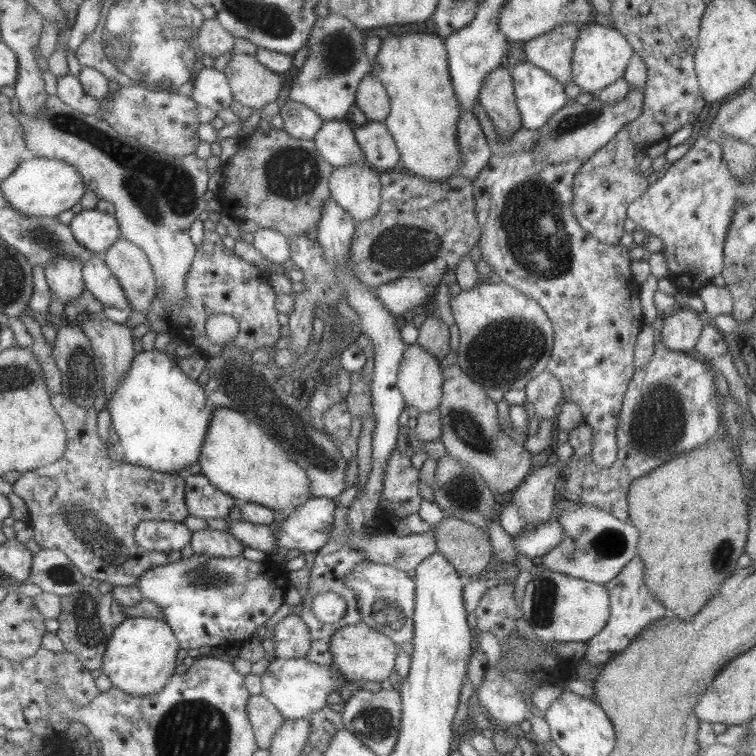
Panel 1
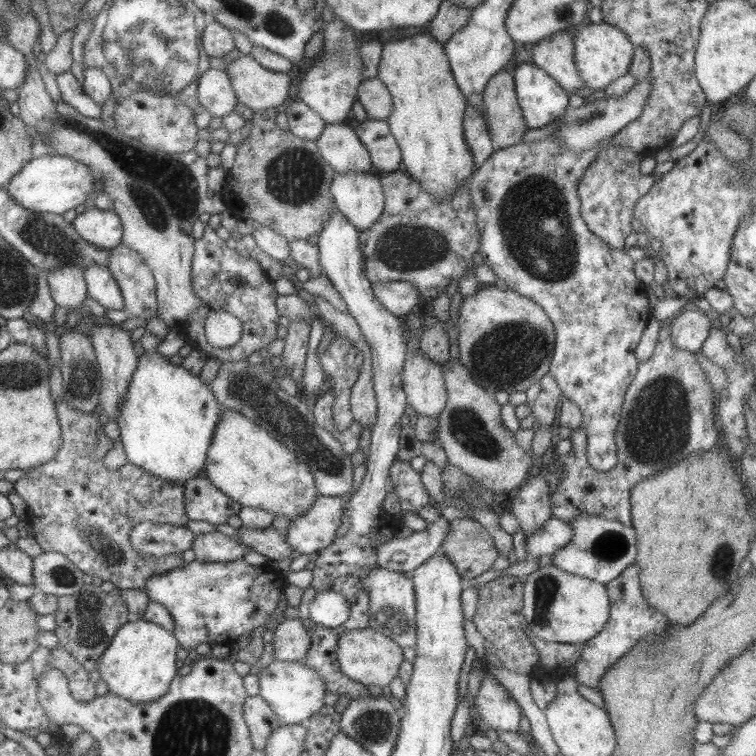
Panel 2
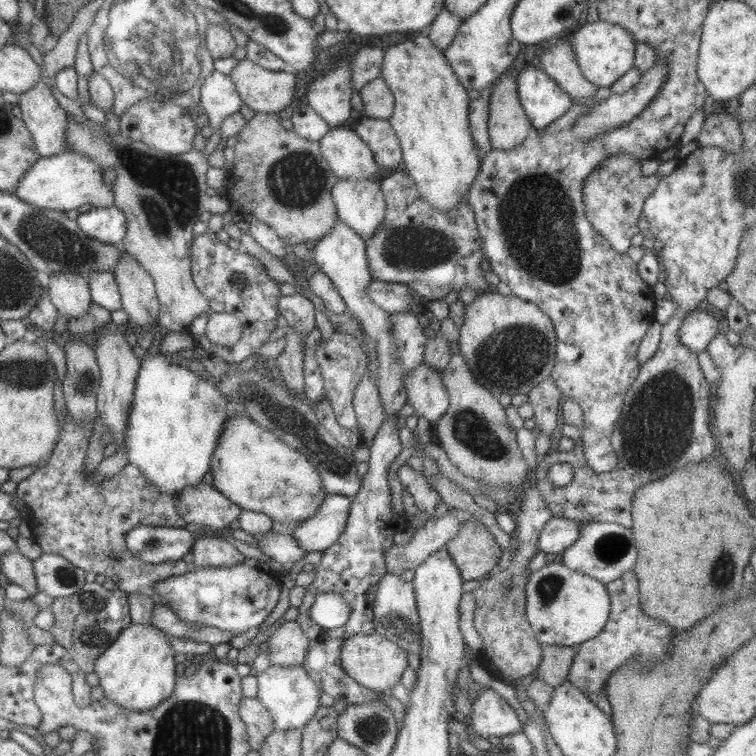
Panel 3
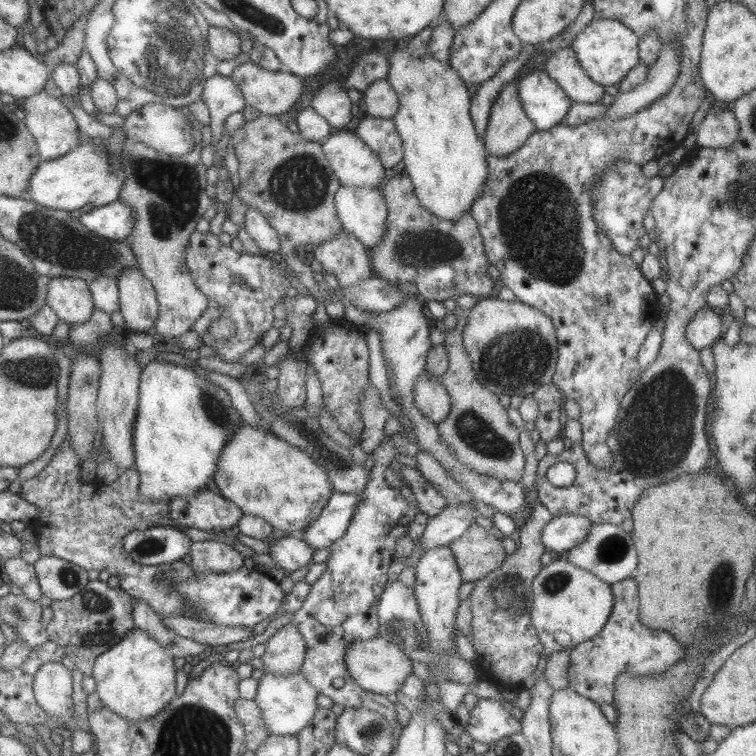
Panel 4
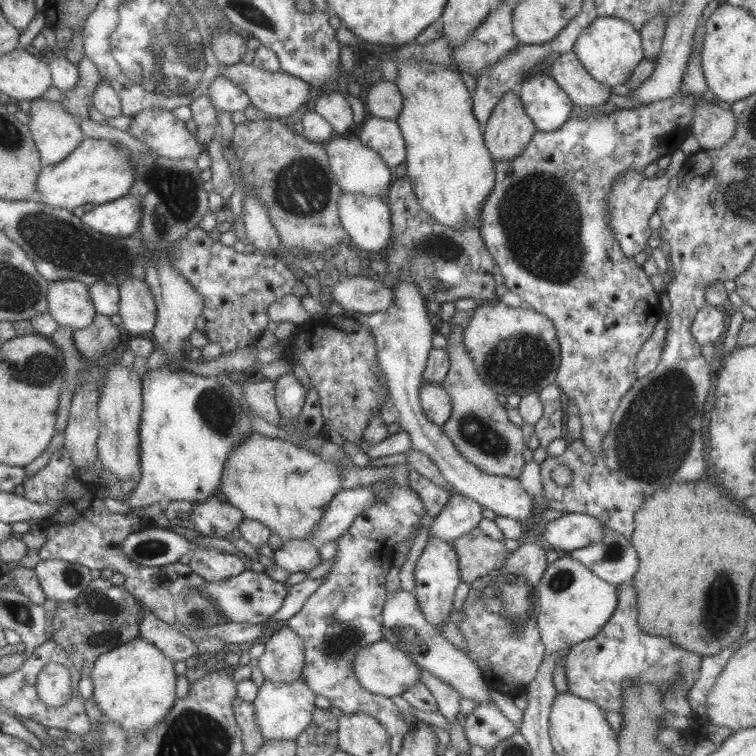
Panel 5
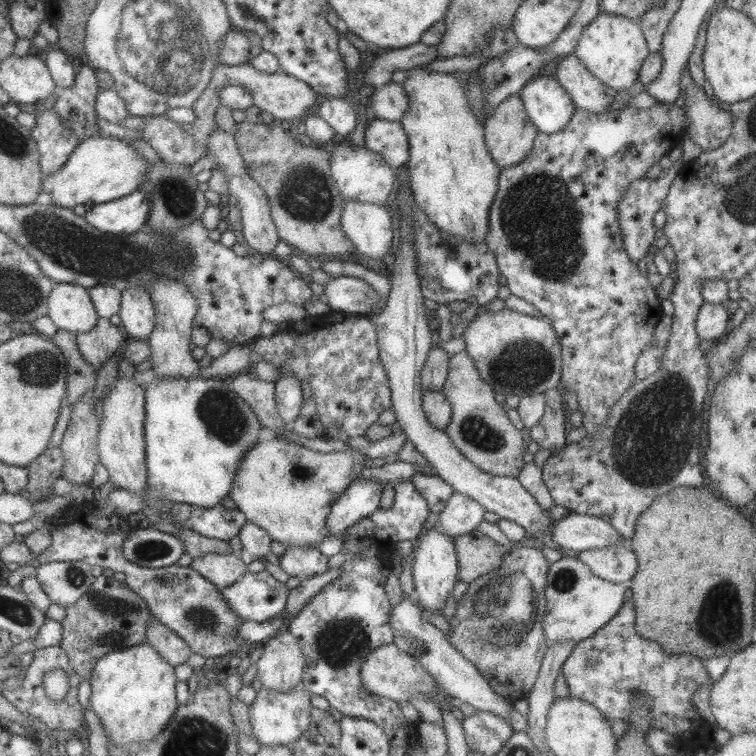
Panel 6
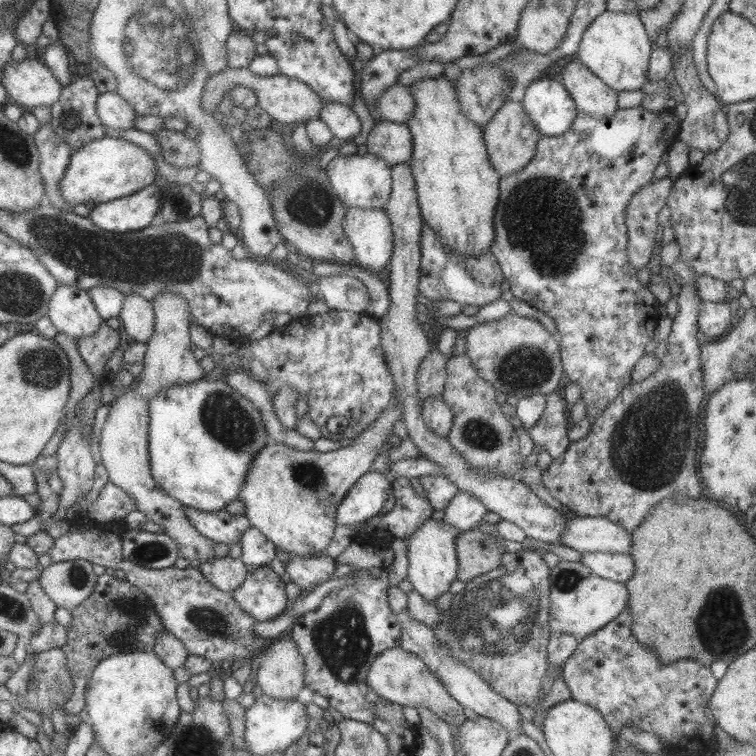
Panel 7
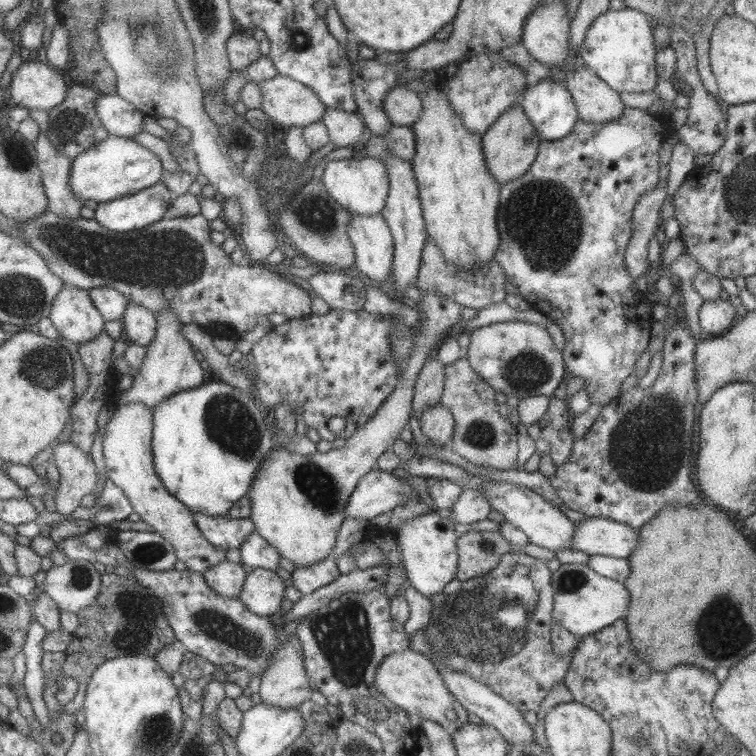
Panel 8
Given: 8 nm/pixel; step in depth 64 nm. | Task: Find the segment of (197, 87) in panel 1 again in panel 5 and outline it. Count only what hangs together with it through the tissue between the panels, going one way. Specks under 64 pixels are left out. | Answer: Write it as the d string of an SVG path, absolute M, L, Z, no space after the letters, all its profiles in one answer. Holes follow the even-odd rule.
M217 77L210 83L207 93L215 114L225 112L239 112L249 106L249 97L235 84L222 77Z

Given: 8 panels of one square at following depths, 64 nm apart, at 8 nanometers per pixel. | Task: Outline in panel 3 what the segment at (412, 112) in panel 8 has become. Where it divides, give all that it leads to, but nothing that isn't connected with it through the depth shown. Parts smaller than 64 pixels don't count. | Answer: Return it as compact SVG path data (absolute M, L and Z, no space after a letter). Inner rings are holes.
M382 78L367 82L358 91L362 100L363 116L376 119L387 119L393 112L393 95Z

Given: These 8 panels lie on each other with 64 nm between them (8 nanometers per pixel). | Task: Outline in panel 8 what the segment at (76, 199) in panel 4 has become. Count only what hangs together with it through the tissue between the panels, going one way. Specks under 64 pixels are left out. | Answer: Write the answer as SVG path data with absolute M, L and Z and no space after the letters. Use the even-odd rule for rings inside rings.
M108 135L105 140L91 144L70 161L69 193L82 202L107 202L159 182L161 169L159 158L142 145L127 137Z

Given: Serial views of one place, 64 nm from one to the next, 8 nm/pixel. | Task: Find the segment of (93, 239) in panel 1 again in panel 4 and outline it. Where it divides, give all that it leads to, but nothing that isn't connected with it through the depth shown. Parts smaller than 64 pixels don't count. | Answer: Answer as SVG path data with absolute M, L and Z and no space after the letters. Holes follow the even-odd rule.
M117 200L82 213L78 220L86 230L117 241L125 240L134 226L131 207Z

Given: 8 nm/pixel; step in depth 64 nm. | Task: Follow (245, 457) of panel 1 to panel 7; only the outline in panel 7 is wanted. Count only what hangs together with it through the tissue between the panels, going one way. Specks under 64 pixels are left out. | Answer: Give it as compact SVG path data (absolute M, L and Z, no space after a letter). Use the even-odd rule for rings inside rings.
M395 399L378 414L378 418L369 424L353 443L345 448L339 447L331 452L315 452L309 450L302 452L288 448L282 443L267 444L250 463L244 484L241 486L237 500L245 505L244 515L250 526L257 528L275 548L283 550L291 557L311 557L325 554L325 547L333 538L335 530L335 511L341 505L348 491L358 483L358 478L363 477L372 470L372 463L378 455L383 453L383 444L388 442L388 437L393 435L392 428L395 422L402 420L399 403Z

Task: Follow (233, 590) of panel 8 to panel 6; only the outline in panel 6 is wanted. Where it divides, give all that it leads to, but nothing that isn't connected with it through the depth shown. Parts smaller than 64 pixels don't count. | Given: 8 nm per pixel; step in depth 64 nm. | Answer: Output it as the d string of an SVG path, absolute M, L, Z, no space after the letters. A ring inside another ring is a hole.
M210 553L193 559L189 566L218 589L233 584L247 571L246 565L232 553Z

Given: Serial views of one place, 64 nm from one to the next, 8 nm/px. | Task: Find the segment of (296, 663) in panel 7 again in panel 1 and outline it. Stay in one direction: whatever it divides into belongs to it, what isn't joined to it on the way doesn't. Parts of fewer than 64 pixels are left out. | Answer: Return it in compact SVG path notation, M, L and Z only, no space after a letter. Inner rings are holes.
M289 614L273 627L272 640L277 658L305 657L310 650L309 630L297 615Z

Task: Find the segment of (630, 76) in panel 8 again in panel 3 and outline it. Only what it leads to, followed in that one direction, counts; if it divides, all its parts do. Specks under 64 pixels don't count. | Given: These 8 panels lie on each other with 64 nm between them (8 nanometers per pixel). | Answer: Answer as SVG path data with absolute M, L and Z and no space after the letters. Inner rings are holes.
M591 16L575 34L573 44L575 60L581 75L595 87L611 87L611 84L633 67L635 41L633 37L617 24L607 23Z

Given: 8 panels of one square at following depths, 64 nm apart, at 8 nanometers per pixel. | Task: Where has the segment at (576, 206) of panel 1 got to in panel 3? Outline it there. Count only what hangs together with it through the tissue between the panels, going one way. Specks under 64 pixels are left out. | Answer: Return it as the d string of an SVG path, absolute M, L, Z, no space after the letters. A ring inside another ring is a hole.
M625 153L615 154L605 158L599 168L591 171L581 186L587 221L593 230L607 240L612 249L620 253L626 253L631 246L631 237L641 232L637 228L637 221L642 214L643 202L653 192L659 179L657 174L643 176L639 167L637 158Z

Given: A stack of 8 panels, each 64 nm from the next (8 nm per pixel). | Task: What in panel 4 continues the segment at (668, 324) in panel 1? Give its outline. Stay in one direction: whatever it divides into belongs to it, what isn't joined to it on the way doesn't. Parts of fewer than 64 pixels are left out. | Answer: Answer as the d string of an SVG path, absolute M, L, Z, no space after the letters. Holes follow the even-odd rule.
M712 307L700 308L685 326L685 339L698 351L713 344L721 334L719 311Z

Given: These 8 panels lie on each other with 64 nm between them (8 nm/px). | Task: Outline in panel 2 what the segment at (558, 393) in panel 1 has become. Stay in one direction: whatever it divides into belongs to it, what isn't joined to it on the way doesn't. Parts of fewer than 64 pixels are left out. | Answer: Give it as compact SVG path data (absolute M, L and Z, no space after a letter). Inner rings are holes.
M549 373L544 374L537 382L529 384L524 392L526 403L531 407L535 421L541 427L551 427L557 416L556 402L562 400L561 391L553 376Z

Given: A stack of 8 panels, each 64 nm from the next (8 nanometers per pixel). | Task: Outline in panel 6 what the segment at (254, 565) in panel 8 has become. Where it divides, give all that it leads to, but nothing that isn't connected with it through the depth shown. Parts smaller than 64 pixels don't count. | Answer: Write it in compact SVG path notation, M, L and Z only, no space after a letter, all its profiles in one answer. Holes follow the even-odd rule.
M246 521L239 530L239 542L242 544L241 553L237 556L245 565L259 560L265 562L265 556L269 554L271 539L265 529L257 524Z

